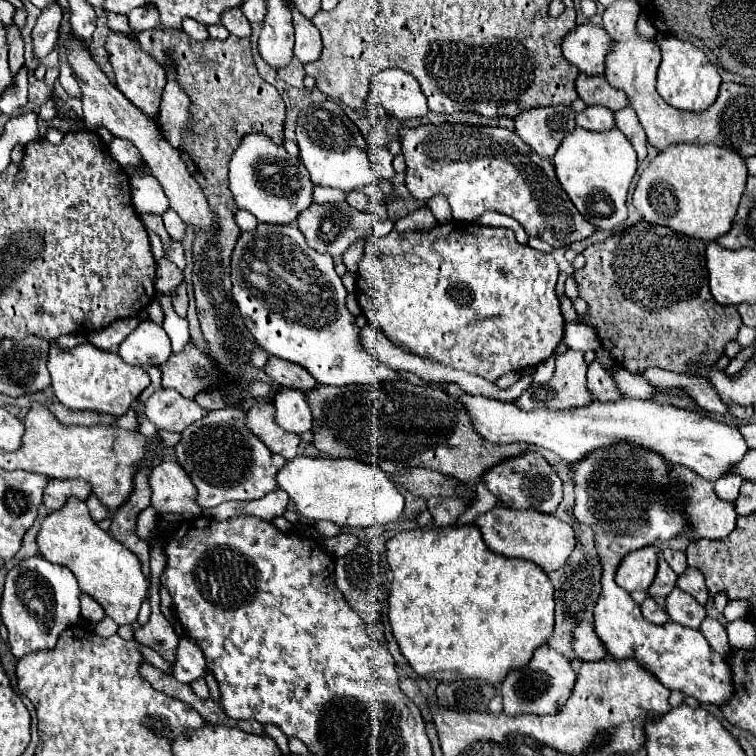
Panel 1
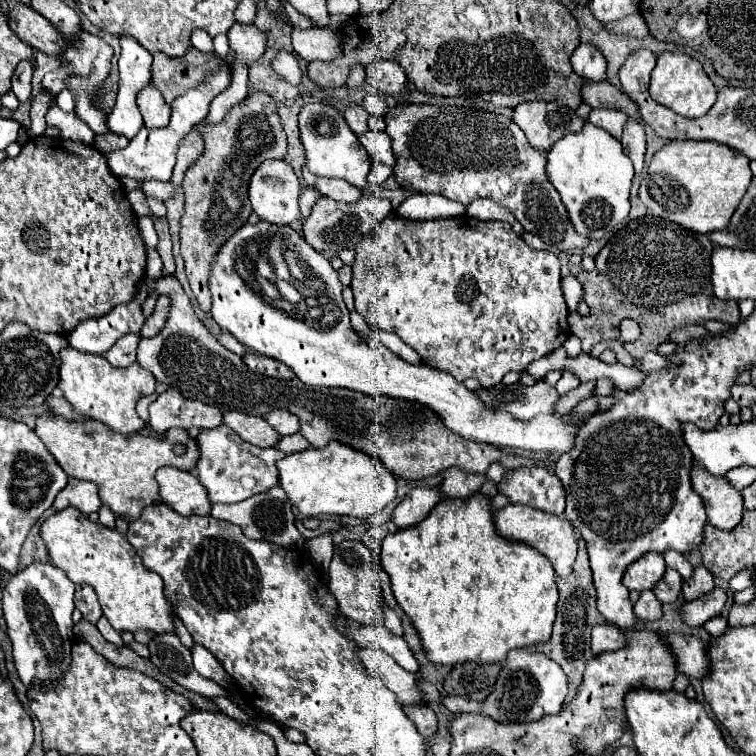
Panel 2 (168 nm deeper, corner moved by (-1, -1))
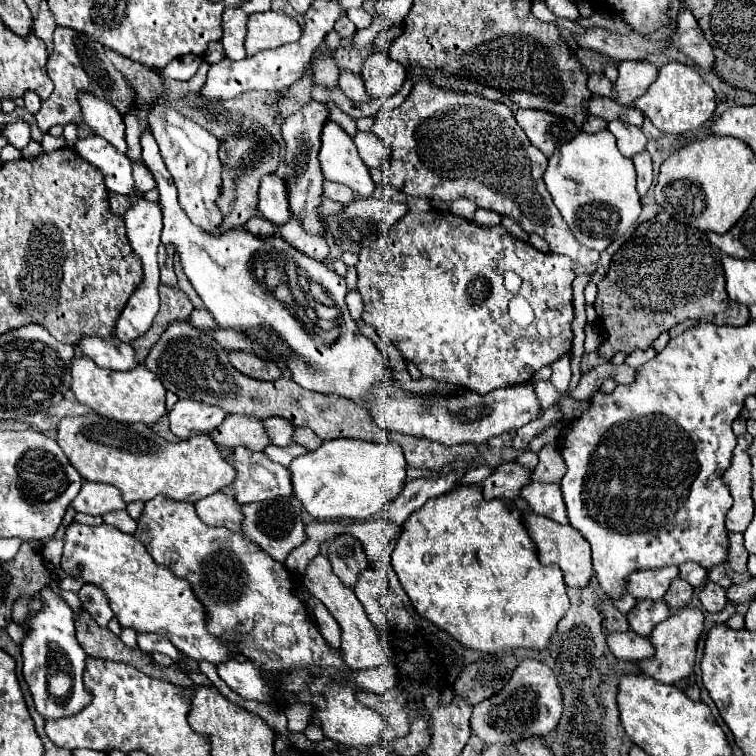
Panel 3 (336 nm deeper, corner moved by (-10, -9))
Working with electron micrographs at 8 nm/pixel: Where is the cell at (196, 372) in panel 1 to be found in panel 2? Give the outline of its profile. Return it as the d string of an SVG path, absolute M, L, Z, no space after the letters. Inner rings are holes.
M162 277L162 279L154 281L154 285L150 289L156 289L158 293L170 297L170 311L168 311L164 329L156 337L140 339L140 345L138 345L138 363L144 369L148 369L150 373L154 373L156 381L162 381L162 383L157 383L156 393L164 393L166 385L170 385L172 389L180 391L186 399L196 399L206 405L214 405L214 407L222 409L224 413L242 411L248 415L264 417L272 409L288 409L290 413L294 413L300 419L300 433L308 439L308 443L312 447L324 447L328 441L336 439L358 451L376 455L378 459L382 459L386 469L390 469L390 473L394 473L398 477L406 477L406 479L424 479L424 477L436 475L440 471L446 471L450 467L458 467L458 469L464 469L470 473L486 473L490 463L494 463L494 461L500 461L506 469L518 469L524 465L536 464L534 460L522 457L522 455L506 453L492 445L476 443L476 441L464 439L456 433L450 433L450 429L446 429L442 425L442 421L438 421L434 417L434 413L426 413L426 409L422 409L422 405L410 405L408 401L394 401L390 397L366 397L364 393L354 393L350 389L312 389L312 387L302 385L298 379L288 379L288 381L270 379L270 377L262 377L258 373L246 371L244 361L238 355L234 355L232 351L224 349L210 335L210 331L200 323L200 319L196 317L196 313L192 309L188 295L184 293L184 289L176 277Z

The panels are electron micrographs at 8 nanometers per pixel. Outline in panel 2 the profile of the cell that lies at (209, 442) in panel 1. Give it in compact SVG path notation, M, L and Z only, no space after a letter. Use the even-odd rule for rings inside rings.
M226 425L218 429L204 429L198 437L200 445L200 459L196 465L196 475L200 483L208 489L208 497L212 503L236 503L244 501L252 495L264 493L270 487L278 485L278 469L276 461L284 457L282 451L268 447L260 449L242 441L236 433L230 433Z

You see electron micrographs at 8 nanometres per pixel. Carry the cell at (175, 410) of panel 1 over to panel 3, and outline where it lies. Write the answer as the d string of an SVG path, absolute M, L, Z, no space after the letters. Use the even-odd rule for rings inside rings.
M179 399L169 411L169 427L177 437L187 439L193 433L211 433L211 429L217 429L223 423L225 415L227 413L221 407Z

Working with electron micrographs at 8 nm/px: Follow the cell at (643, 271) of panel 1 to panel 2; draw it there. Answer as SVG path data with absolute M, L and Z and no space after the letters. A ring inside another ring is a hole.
M640 217L632 219L624 229L620 229L606 247L596 255L596 269L592 273L582 271L578 281L584 285L584 301L590 307L588 317L568 315L570 331L580 337L582 351L590 353L590 349L608 339L620 337L620 321L630 317L640 325L640 337L636 343L624 343L624 349L630 351L632 357L642 357L646 351L654 351L660 343L666 341L668 333L682 323L704 323L706 319L716 319L728 325L736 325L740 321L740 309L736 301L722 301L712 293L711 283L712 243L706 235L692 235L680 229L676 223L664 221L660 217Z

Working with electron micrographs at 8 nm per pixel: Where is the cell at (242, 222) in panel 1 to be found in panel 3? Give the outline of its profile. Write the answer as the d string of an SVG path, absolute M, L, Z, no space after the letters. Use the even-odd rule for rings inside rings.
M253 217L249 223L247 223L247 229L249 231L255 231L259 237L267 237L267 235L273 235L275 233L275 225L269 223L265 217Z

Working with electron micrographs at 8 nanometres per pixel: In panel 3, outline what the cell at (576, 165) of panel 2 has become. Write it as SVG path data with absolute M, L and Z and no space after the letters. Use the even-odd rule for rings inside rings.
M605 129L593 135L581 131L573 141L561 145L549 157L543 179L555 207L579 243L595 251L605 251L607 245L621 237L641 213L635 177L633 161L619 153L615 137Z

